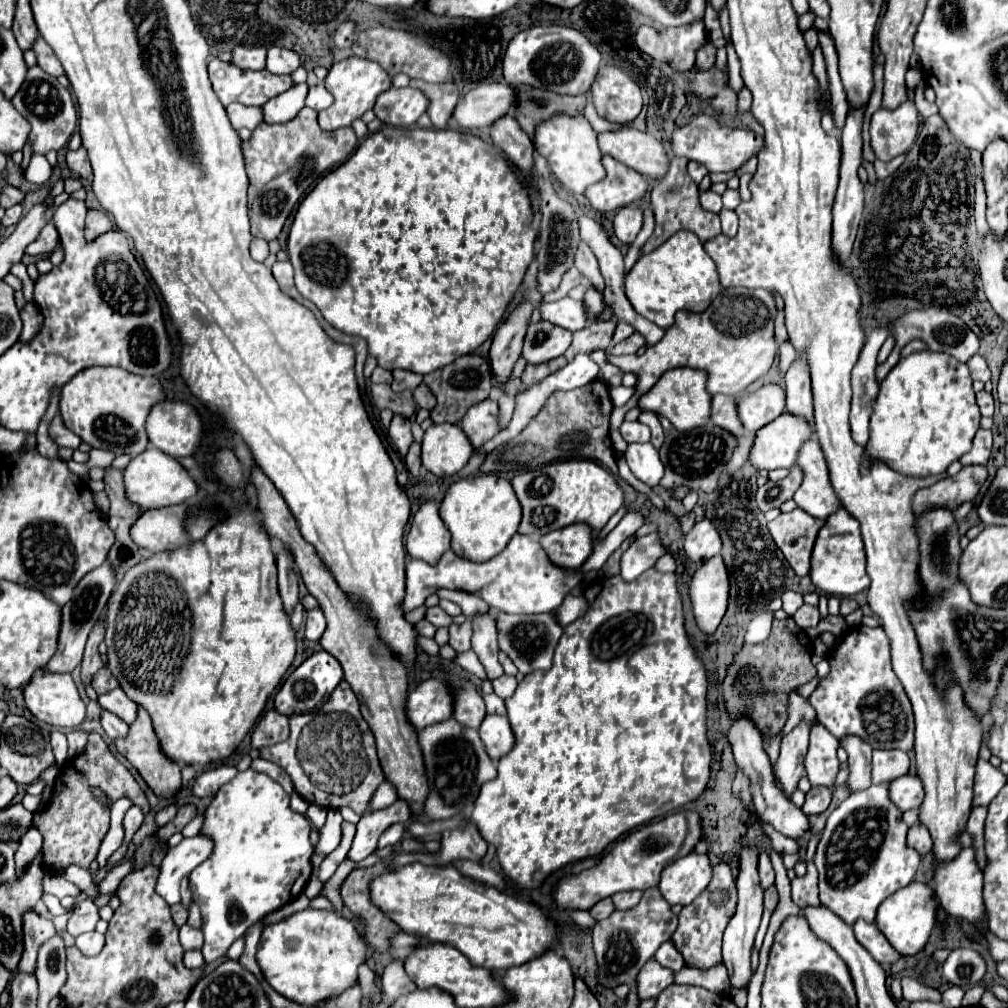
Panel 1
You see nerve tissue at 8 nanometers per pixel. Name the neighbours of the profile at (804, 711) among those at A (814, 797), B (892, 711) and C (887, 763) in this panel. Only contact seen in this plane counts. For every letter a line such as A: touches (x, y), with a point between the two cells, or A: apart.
A: apart
B: touches (813, 707)
C: apart

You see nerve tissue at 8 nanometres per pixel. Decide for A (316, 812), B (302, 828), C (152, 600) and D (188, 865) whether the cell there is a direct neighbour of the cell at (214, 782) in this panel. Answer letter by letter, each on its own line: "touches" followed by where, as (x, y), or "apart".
A: apart
B: touches (226, 782)
C: touches (210, 766)
D: apart

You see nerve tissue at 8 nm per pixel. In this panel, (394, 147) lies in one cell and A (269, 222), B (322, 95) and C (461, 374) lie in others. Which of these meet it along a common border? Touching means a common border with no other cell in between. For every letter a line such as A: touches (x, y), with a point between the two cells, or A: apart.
A: touches (326, 173)
B: apart
C: touches (448, 363)

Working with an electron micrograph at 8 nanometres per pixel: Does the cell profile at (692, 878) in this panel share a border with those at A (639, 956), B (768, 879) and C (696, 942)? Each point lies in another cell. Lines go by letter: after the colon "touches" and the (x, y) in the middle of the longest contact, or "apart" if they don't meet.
A: touches (663, 896)
B: apart
C: touches (704, 889)

